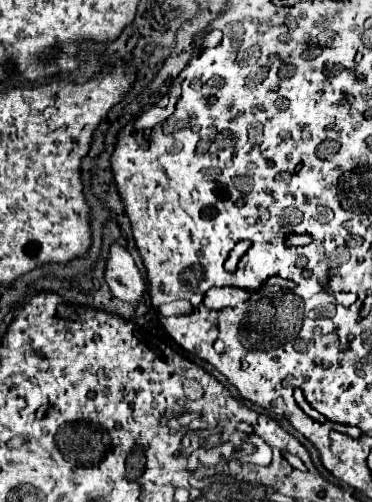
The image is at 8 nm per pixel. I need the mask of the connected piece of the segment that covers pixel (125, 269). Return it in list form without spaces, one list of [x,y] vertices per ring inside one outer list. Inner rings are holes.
[[[112,243],[108,253],[110,253],[110,257],[104,267],[104,279],[110,287],[110,291],[120,301],[136,303],[142,297],[146,285],[144,285],[144,279],[136,267],[132,255],[120,243]]]

